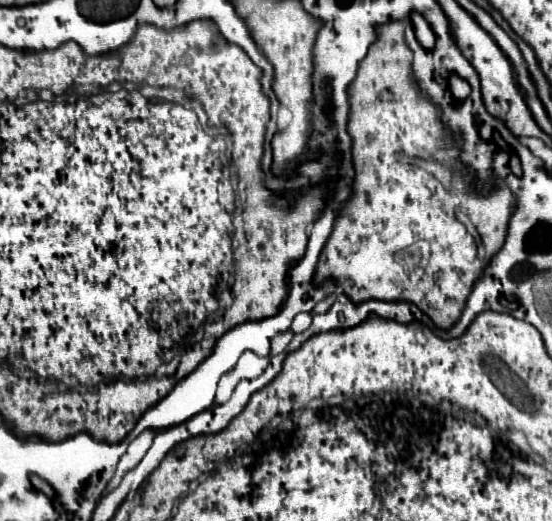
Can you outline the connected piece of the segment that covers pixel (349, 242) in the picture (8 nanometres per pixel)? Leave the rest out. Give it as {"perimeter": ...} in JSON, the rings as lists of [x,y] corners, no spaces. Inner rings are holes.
{"perimeter":[[[403,22],[395,24],[383,24],[379,28],[379,40],[371,44],[367,60],[359,64],[359,76],[355,78],[355,84],[351,84],[351,138],[355,140],[353,148],[353,162],[357,170],[355,180],[355,196],[347,202],[347,206],[341,210],[337,224],[319,256],[315,284],[321,284],[327,278],[335,278],[337,284],[351,296],[351,300],[395,300],[395,302],[413,302],[417,308],[421,308],[439,328],[451,328],[455,320],[459,320],[459,312],[463,312],[463,300],[467,300],[467,292],[471,292],[471,280],[479,276],[483,270],[485,260],[477,256],[477,244],[469,230],[465,230],[465,224],[459,222],[457,214],[465,214],[471,224],[475,226],[481,244],[485,248],[487,258],[491,258],[501,246],[503,236],[507,232],[507,220],[511,216],[511,192],[507,188],[499,186],[491,196],[475,196],[469,192],[469,182],[473,176],[465,176],[463,166],[457,162],[457,148],[451,142],[447,128],[437,120],[439,108],[433,104],[427,104],[423,96],[419,96],[419,90],[415,88],[415,82],[411,80],[411,50],[405,44],[403,36]],[[421,162],[445,162],[455,168],[455,176],[451,182],[451,190],[447,190],[433,174],[429,174]],[[417,240],[425,240],[431,246],[429,264],[425,268],[413,268],[409,270],[409,276],[405,276],[405,270],[399,268],[395,262],[395,252],[409,248]]]}

